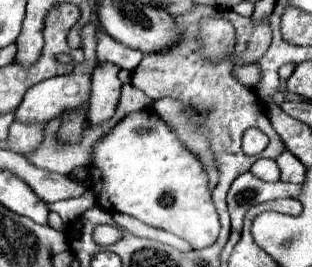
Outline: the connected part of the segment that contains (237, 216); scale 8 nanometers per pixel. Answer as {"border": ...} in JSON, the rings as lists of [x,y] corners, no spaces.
{"border":[[[252,172],[238,176],[228,190],[228,212],[230,212],[230,220],[232,220],[232,230],[242,230],[242,220],[250,206],[256,206],[256,204],[268,202],[268,200],[276,200],[276,198],[284,198],[288,192],[276,190],[278,186],[282,186],[282,184],[264,182],[264,180],[256,178]]]}

